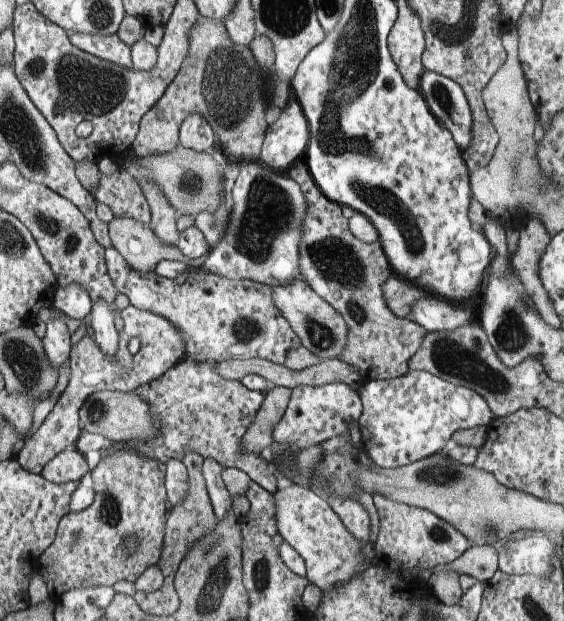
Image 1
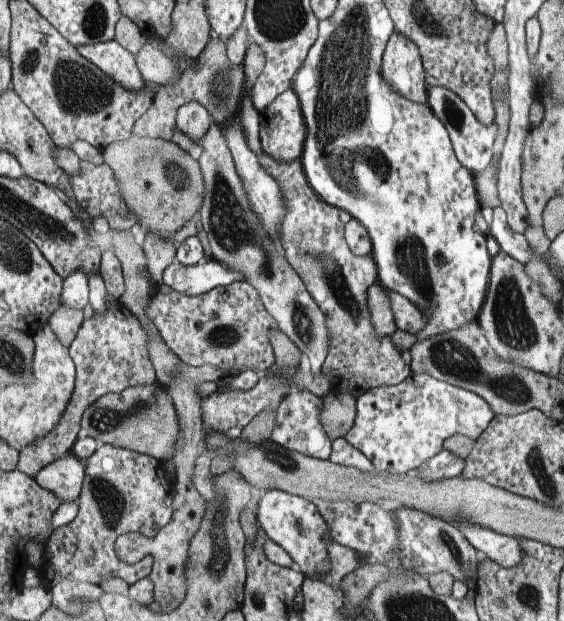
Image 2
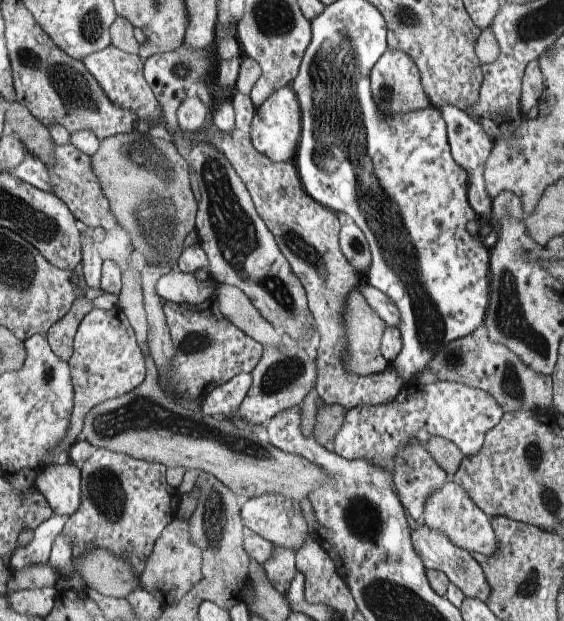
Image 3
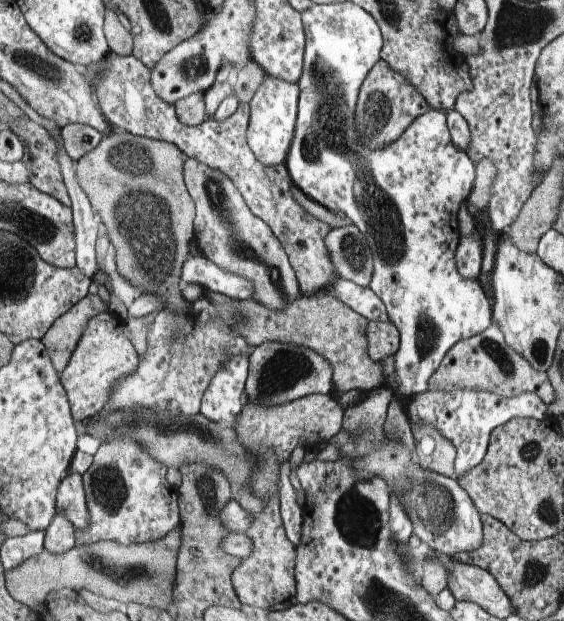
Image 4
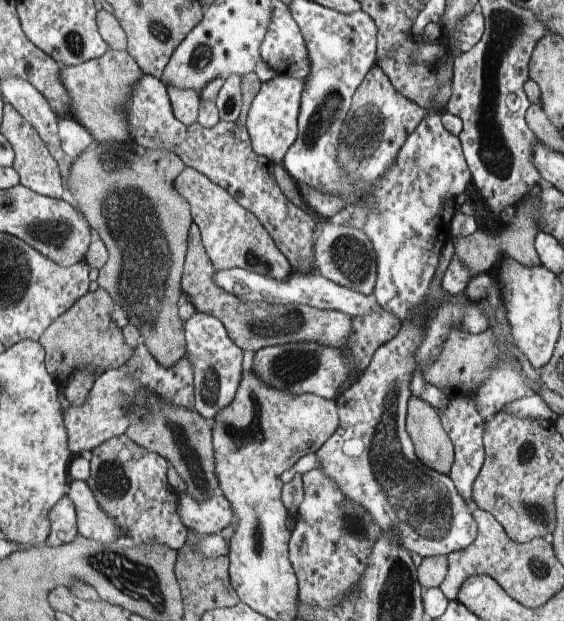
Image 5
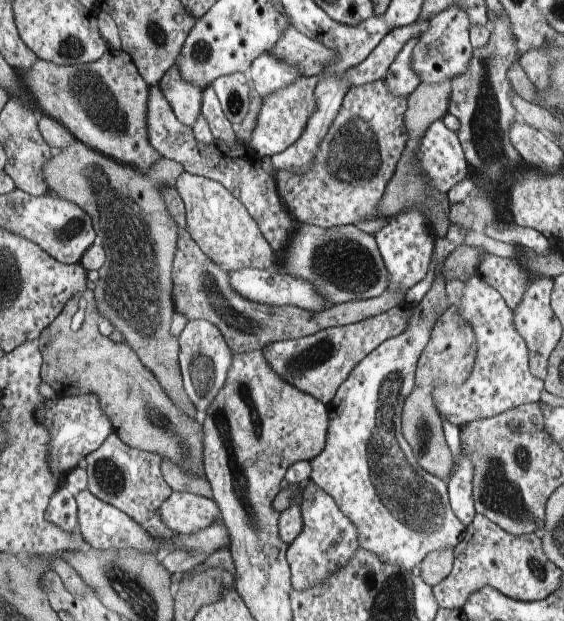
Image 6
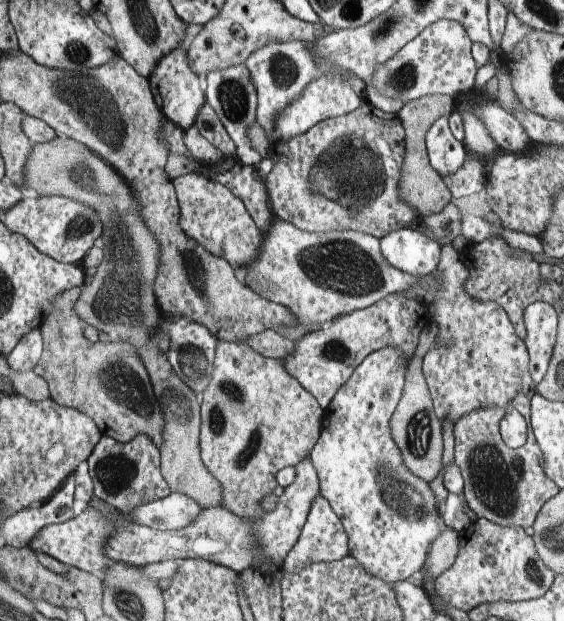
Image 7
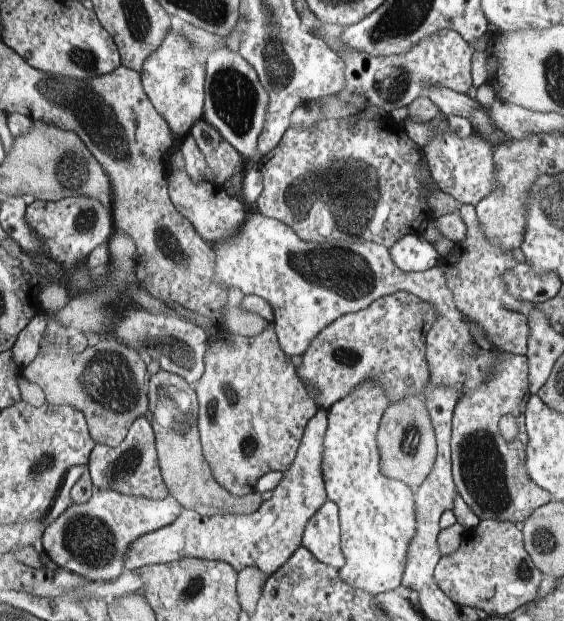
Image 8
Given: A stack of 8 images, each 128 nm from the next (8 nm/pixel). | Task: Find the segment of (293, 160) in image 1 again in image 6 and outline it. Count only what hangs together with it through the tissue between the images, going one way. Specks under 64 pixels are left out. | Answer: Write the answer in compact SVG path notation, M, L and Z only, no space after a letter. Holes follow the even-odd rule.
M299 76L281 90L264 98L249 144L259 158L262 156L273 158L300 140L304 128L308 125L309 117L316 109L315 94L319 80L317 77Z

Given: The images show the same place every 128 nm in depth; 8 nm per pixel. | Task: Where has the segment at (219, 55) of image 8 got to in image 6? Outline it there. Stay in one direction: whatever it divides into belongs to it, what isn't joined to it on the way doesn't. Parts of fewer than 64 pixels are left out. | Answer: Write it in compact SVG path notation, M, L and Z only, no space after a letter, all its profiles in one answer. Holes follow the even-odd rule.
M235 73L219 77L212 82L213 88L220 98L227 118L234 124L241 124L248 116L251 106L251 75Z

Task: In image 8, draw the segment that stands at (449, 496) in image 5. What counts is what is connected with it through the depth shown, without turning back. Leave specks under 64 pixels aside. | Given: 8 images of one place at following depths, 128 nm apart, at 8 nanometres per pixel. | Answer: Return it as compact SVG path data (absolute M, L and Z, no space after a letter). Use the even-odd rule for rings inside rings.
M373 380L361 382L357 390L328 411L328 430L323 450L323 475L329 501L340 507L341 550L345 566L341 578L359 590L379 595L396 590L404 582L408 553L417 536L415 489L387 478L381 470L381 450L375 434L389 409L388 395Z

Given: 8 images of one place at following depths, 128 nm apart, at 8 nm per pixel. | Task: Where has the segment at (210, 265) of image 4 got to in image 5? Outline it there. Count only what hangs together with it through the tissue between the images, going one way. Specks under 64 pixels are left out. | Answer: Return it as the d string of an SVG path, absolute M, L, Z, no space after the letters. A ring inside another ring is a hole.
M216 269L215 282L229 294L237 295L241 300L257 302L263 301L273 304L306 304L321 310L338 310L352 317L366 317L380 313L384 308L379 304L374 294L365 294L355 289L347 288L329 280L326 276L311 270L309 273L293 272L293 274L280 281L247 269Z

